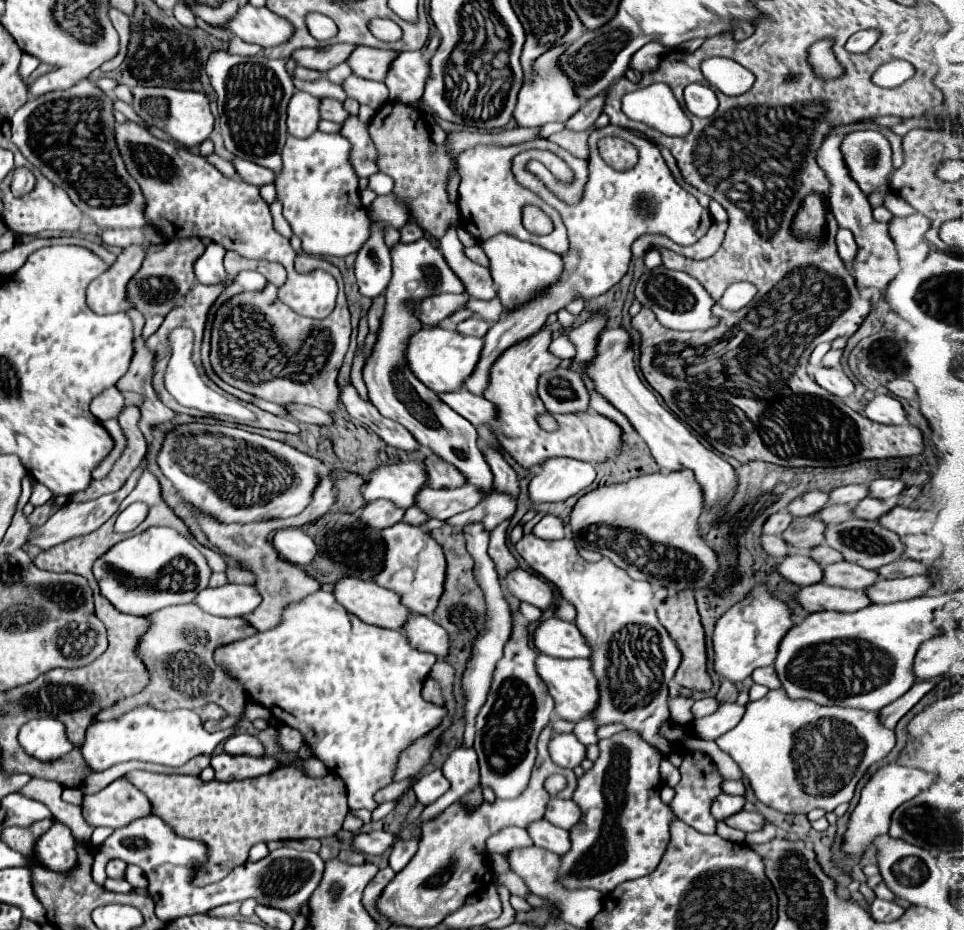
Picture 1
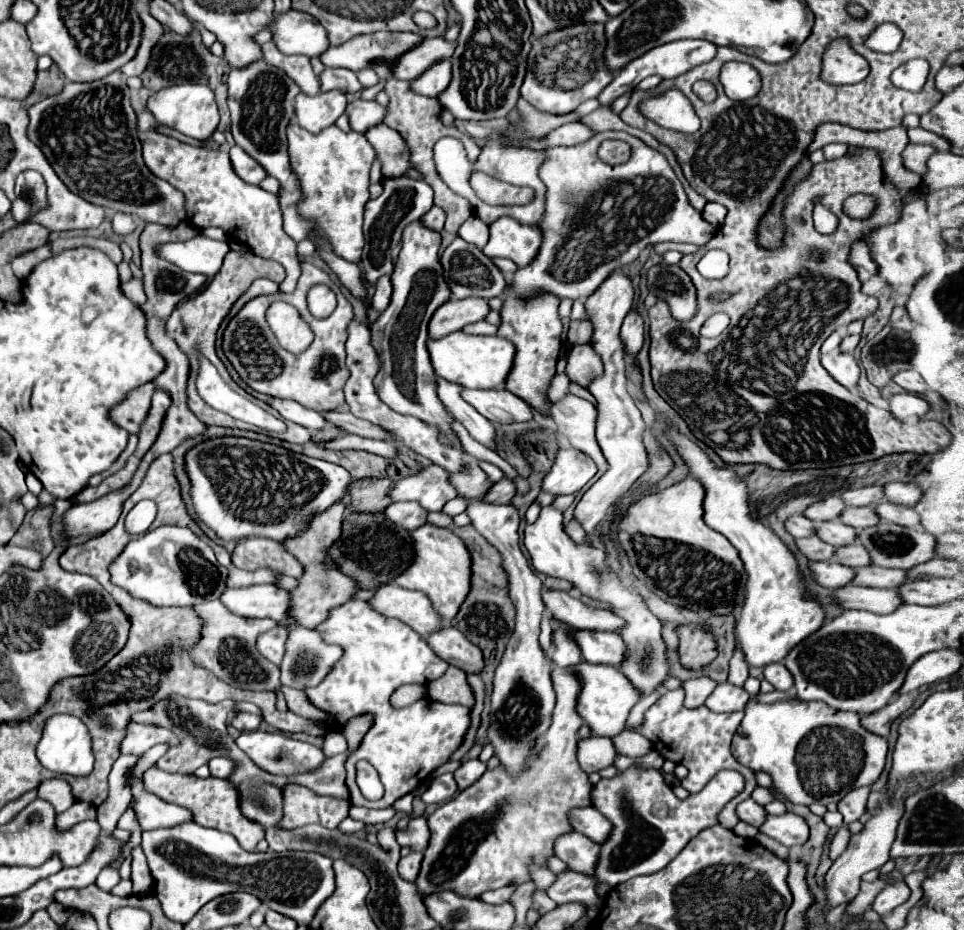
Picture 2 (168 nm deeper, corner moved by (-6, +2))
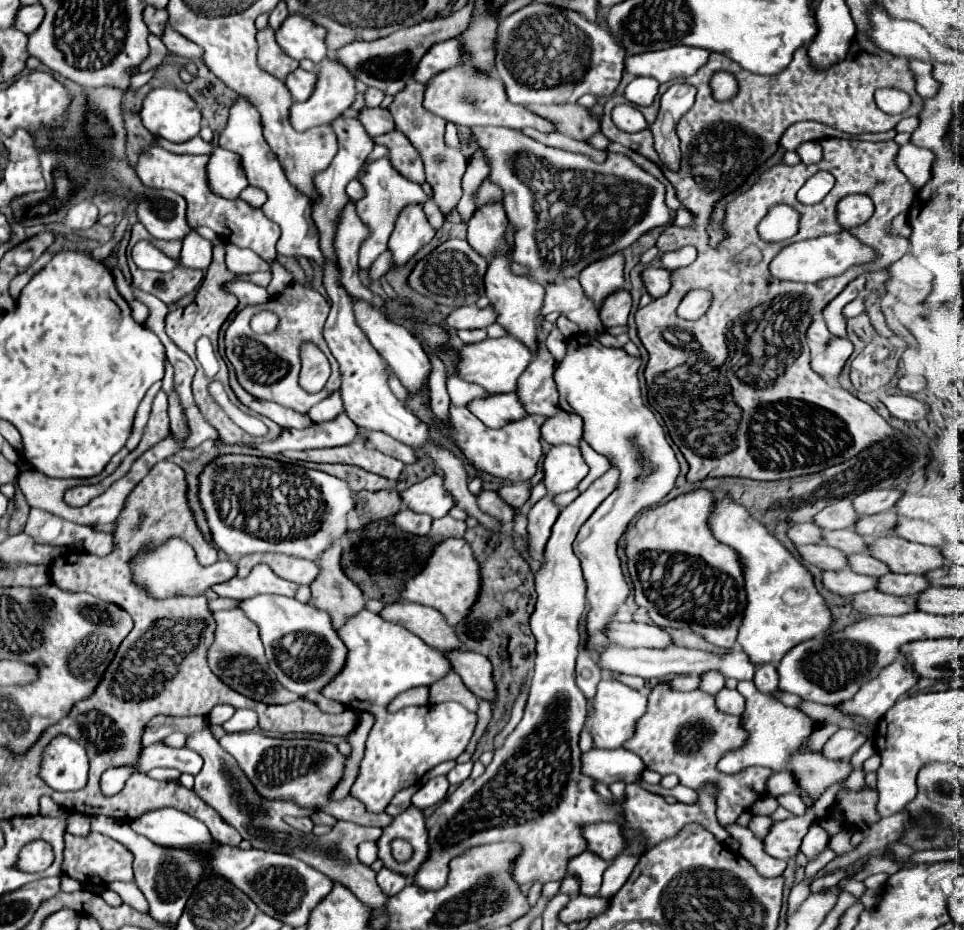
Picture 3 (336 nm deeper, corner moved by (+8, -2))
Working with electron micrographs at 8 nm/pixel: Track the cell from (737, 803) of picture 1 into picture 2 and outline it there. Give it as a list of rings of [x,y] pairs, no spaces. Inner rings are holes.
[[[752,798],[740,802],[740,804],[736,806],[736,814],[738,814],[740,820],[744,820],[744,822],[756,826],[756,828],[758,828],[758,826],[764,822],[764,818],[766,818],[764,808],[762,808],[760,804],[756,804]]]

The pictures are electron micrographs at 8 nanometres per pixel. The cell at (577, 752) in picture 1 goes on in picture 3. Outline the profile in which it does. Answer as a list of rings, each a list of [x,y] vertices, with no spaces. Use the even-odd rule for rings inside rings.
[[[594,748],[582,754],[584,774],[590,774],[590,778],[604,782],[604,784],[612,784],[612,782],[636,784],[644,768],[646,766],[642,758],[626,748],[620,748],[620,750]]]

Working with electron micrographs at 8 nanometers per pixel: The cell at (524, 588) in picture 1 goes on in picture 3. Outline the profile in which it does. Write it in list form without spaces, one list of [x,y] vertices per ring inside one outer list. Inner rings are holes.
[[[612,622],[612,626],[608,626],[608,636],[626,648],[668,648],[674,644],[664,628],[636,622]]]

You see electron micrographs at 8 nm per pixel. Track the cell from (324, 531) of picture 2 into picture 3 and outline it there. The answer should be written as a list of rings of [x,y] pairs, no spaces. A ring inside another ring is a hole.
[[[336,540],[318,560],[320,574],[312,582],[312,604],[316,608],[328,610],[332,614],[336,630],[342,628],[348,618],[362,612],[366,598],[362,590],[344,574],[342,564],[342,544]]]

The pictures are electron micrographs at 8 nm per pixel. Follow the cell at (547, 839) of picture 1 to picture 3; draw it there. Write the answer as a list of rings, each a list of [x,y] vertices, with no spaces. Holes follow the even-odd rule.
[[[584,852],[576,856],[568,864],[568,876],[580,882],[580,890],[584,896],[596,896],[602,884],[602,874],[610,864],[592,852]]]

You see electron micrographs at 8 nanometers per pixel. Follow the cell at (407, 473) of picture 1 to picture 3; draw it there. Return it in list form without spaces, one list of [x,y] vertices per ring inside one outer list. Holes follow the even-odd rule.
[[[436,474],[404,490],[400,496],[404,508],[420,514],[430,514],[432,518],[444,518],[456,506],[454,496],[444,486],[444,478]]]

